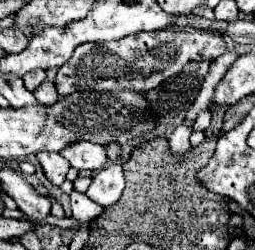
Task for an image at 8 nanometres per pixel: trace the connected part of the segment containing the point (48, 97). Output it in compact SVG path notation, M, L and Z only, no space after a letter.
M45 79L45 81L41 83L41 87L37 87L37 91L35 91L33 95L35 95L35 99L37 99L41 105L53 105L53 103L57 103L57 99L59 99L59 95L57 95L57 91L55 91L55 83L53 83L51 79Z

